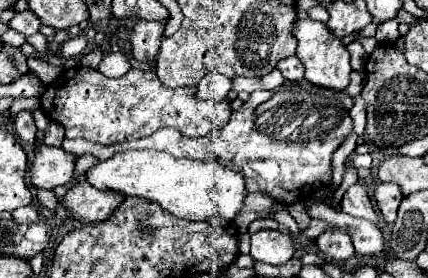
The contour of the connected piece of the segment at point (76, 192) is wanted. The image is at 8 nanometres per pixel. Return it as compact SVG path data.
M77 182L67 190L61 204L77 222L101 222L109 218L123 200L123 196L111 190L97 190L87 182Z

